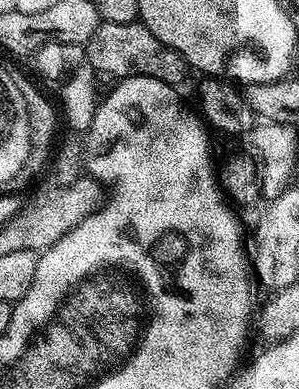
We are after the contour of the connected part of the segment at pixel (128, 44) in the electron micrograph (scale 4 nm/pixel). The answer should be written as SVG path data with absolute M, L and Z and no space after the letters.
M140 20L131 23L107 23L95 27L95 35L85 44L85 60L98 74L106 73L112 79L150 77L174 87L181 87L187 74L185 61L167 43L155 39Z

